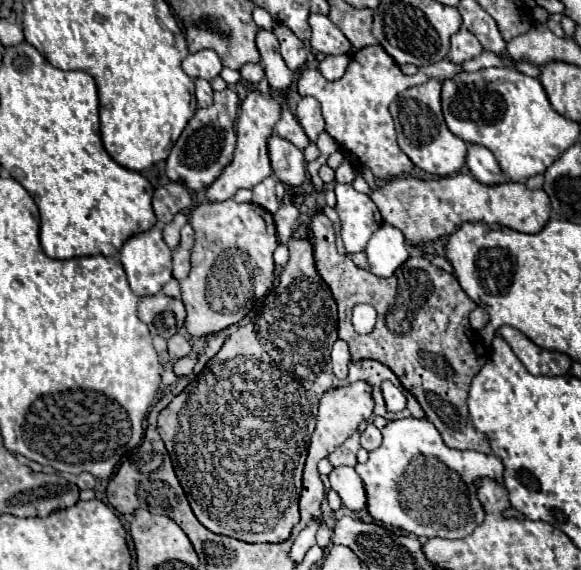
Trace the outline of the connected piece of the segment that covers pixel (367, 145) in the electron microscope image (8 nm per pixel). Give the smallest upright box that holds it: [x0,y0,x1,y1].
[298,45,462,179]

